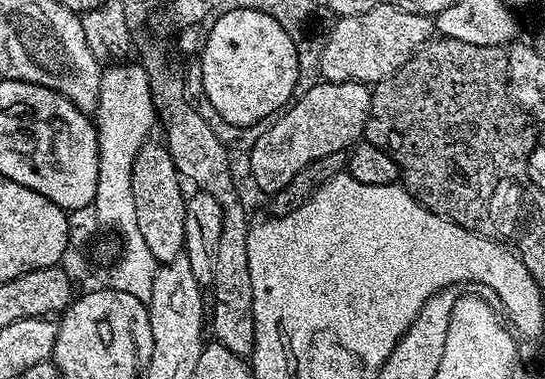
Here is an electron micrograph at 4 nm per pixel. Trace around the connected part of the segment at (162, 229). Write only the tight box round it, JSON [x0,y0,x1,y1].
[131,139,187,263]

